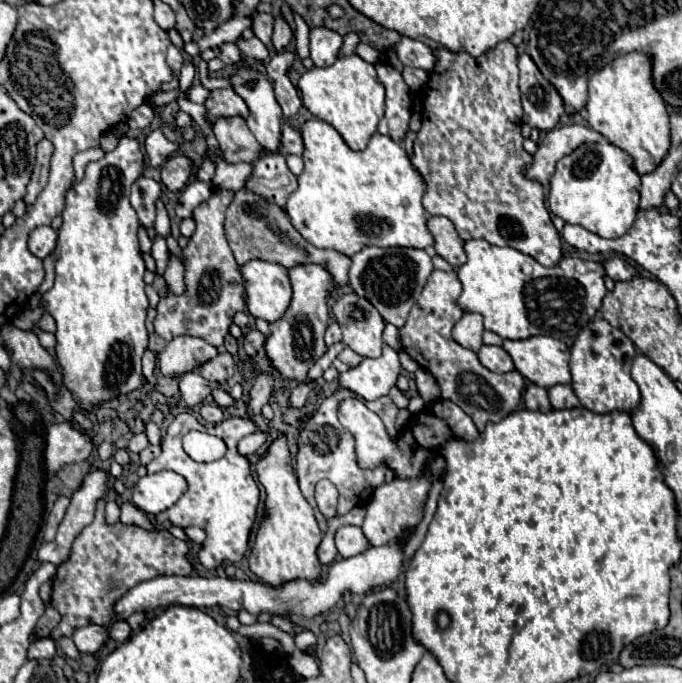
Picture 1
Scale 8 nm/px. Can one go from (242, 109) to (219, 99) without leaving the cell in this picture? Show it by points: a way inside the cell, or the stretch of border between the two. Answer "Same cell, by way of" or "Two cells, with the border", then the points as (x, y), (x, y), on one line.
Same cell, by way of (227, 101)

